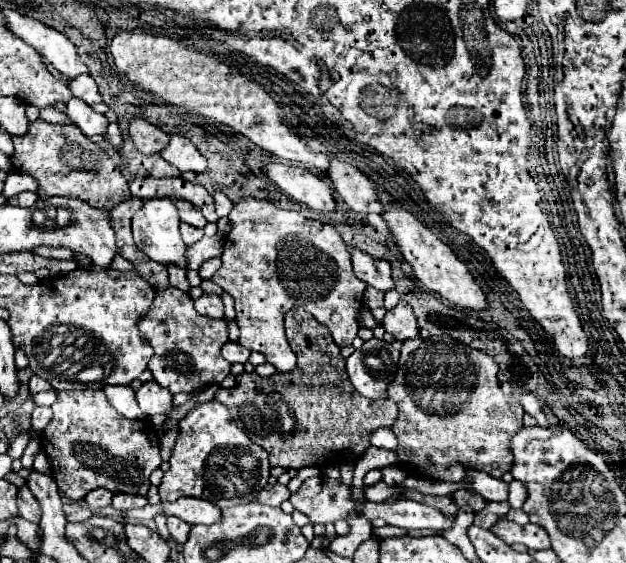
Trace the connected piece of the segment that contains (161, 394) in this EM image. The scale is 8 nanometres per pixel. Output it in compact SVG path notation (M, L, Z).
M151 380L137 390L137 402L145 416L153 416L169 412L173 406L173 396L165 392L165 388L161 388L155 380Z

